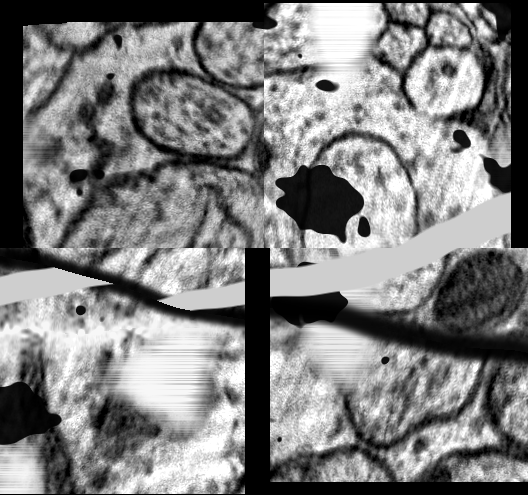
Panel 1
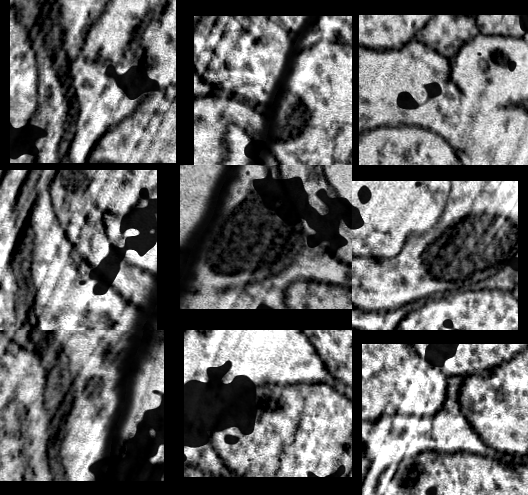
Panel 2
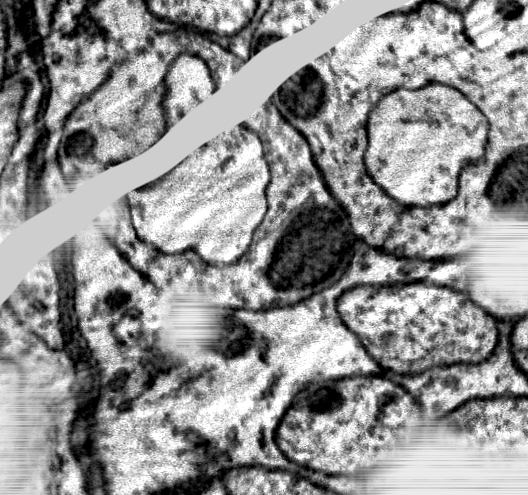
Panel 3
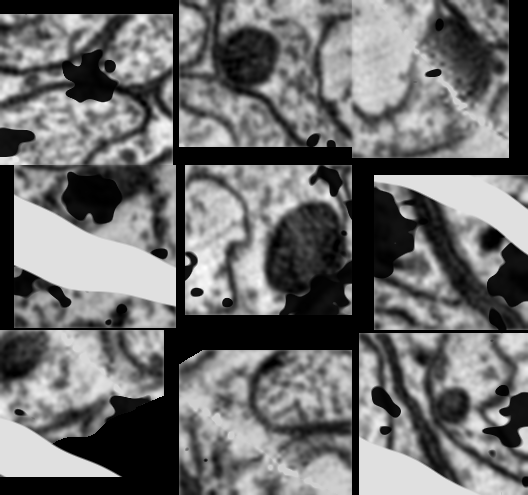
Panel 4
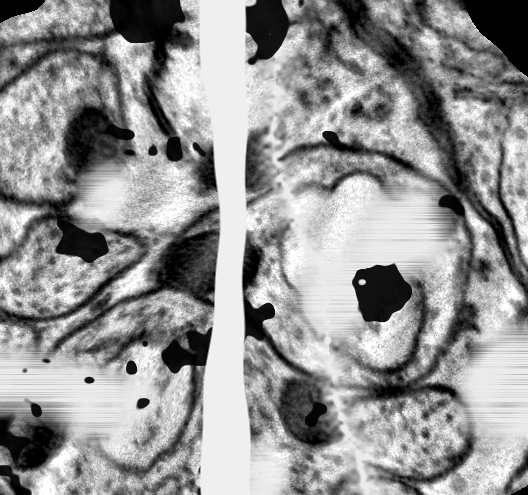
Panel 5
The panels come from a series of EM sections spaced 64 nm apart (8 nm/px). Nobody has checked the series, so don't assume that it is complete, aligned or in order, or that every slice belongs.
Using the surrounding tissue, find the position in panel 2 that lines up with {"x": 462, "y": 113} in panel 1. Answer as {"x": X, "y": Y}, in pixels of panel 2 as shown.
{"x": 518, "y": 103}

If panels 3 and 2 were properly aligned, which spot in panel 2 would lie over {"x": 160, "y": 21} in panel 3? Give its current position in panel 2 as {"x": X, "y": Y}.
{"x": 205, "y": 83}

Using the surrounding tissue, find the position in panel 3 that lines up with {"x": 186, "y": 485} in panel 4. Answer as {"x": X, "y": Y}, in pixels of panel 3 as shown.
{"x": 40, "y": 36}

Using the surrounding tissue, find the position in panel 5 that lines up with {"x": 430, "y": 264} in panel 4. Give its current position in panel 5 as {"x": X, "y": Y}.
{"x": 448, "y": 87}

